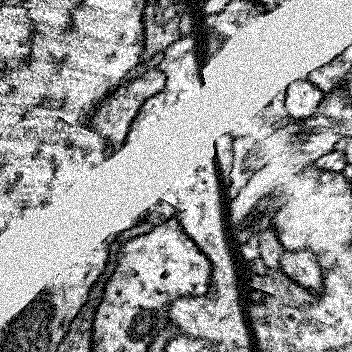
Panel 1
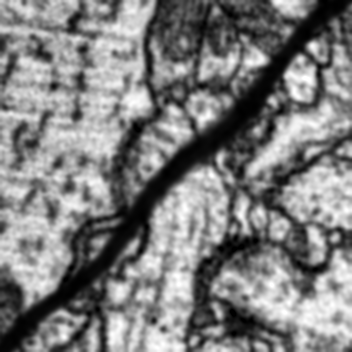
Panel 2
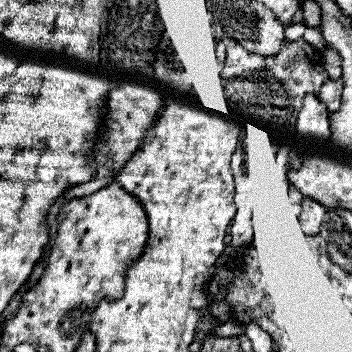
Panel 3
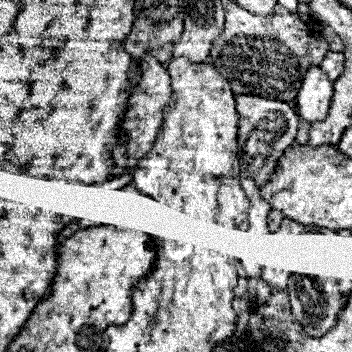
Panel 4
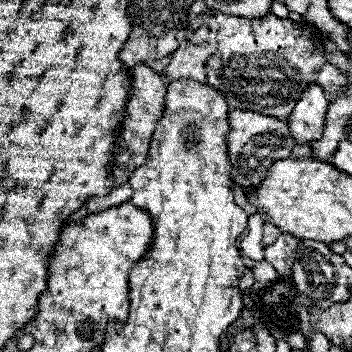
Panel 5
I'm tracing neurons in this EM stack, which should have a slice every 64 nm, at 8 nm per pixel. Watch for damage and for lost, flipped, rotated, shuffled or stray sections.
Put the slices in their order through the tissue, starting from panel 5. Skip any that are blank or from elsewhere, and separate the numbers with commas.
5, 4, 3, 2, 1

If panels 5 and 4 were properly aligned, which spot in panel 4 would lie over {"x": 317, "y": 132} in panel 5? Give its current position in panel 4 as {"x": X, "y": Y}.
{"x": 320, "y": 119}

